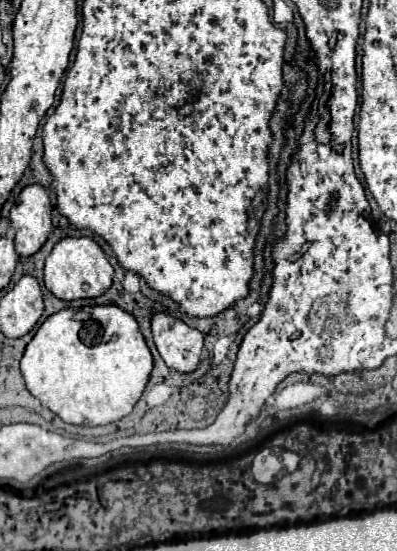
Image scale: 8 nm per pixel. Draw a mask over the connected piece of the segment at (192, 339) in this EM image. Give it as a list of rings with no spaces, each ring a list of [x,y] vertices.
[[[155,314],[151,326],[153,342],[171,370],[183,374],[197,370],[203,350],[203,334],[199,330],[167,314]]]

